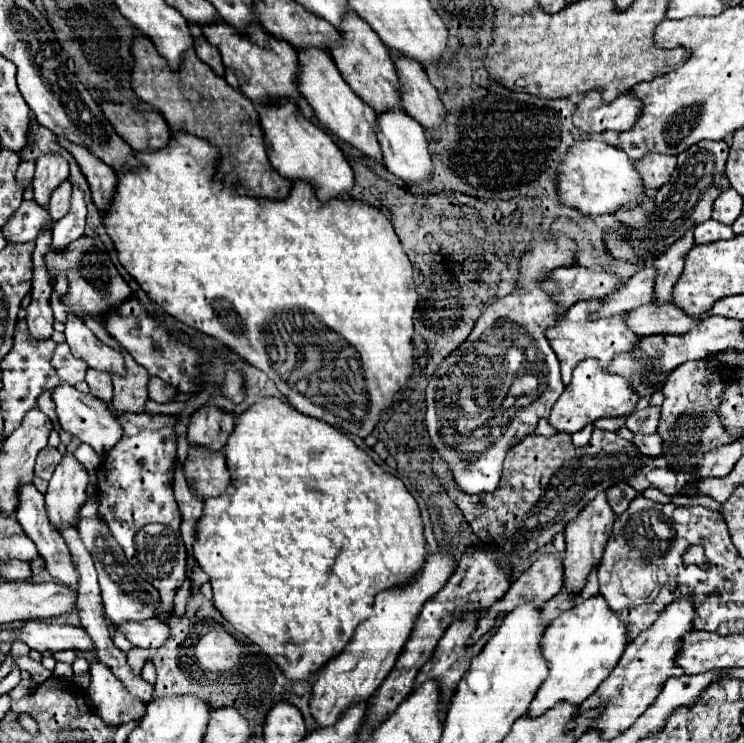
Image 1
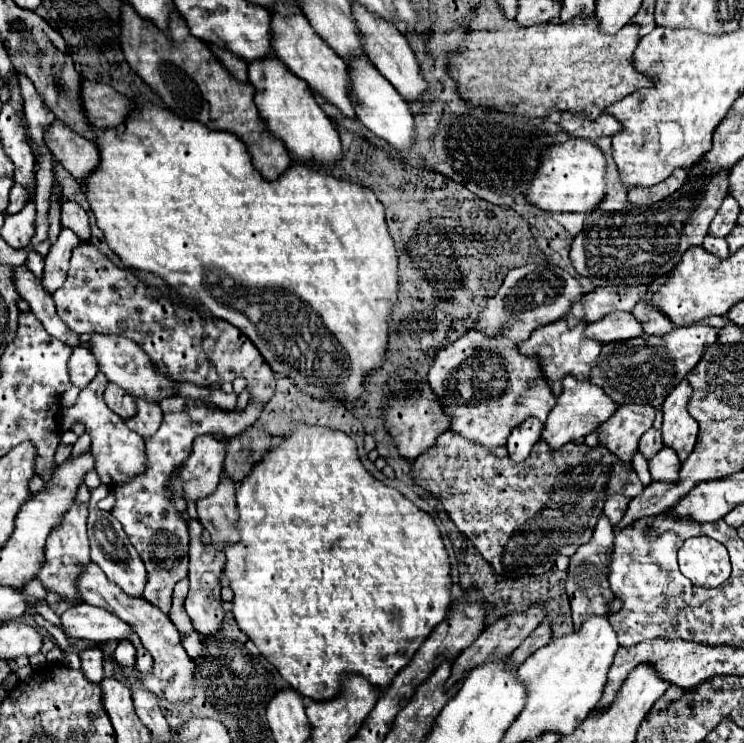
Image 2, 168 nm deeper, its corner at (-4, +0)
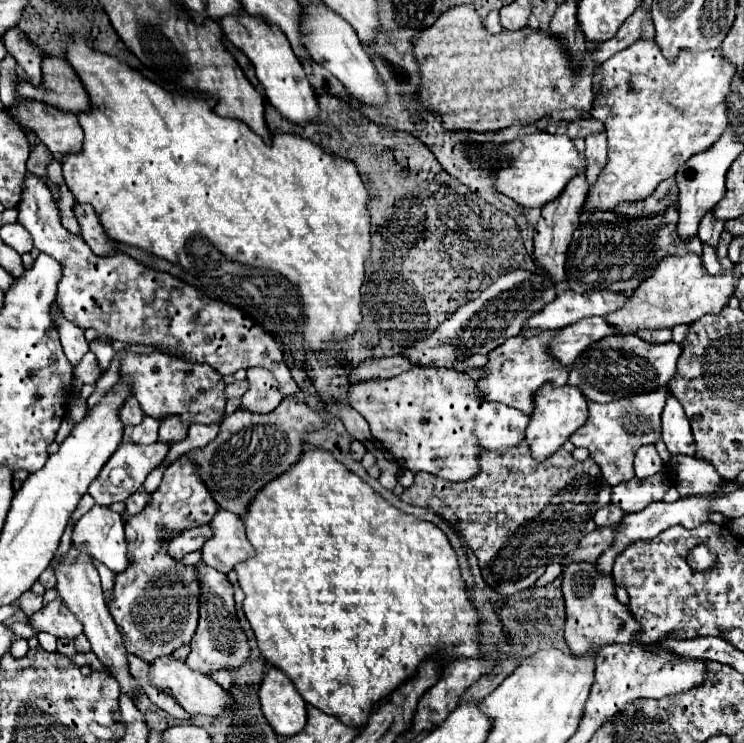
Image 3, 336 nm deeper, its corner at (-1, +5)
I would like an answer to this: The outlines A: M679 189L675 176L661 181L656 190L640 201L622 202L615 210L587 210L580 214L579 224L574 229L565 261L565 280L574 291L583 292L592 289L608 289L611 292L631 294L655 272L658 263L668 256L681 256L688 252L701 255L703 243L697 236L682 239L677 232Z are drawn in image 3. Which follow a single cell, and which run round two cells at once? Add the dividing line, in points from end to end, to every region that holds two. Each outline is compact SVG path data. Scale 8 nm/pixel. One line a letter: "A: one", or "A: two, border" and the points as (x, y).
A: two, border (676, 203), (669, 205), (661, 212), (653, 212), (646, 216), (627, 217), (614, 212)

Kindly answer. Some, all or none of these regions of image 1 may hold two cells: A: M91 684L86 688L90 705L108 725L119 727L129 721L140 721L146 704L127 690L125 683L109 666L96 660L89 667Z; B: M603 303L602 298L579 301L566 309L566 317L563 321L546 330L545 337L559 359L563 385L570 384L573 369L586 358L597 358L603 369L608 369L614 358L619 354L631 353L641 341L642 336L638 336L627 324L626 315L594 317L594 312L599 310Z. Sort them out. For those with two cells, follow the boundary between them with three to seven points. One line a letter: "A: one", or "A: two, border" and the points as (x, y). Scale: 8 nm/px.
A: one
B: one

